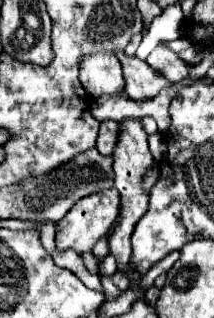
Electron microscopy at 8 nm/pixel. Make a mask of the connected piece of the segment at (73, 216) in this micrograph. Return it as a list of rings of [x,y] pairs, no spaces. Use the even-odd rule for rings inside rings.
[[[114,187],[112,189],[106,189],[106,191],[98,191],[98,193],[88,195],[88,197],[82,197],[74,205],[74,209],[68,211],[66,219],[62,219],[58,223],[56,247],[58,249],[72,247],[76,253],[92,251],[92,247],[96,245],[96,241],[102,239],[110,231],[110,227],[114,225],[114,221],[118,217],[118,207],[120,207],[120,195],[118,195],[118,191]]]

